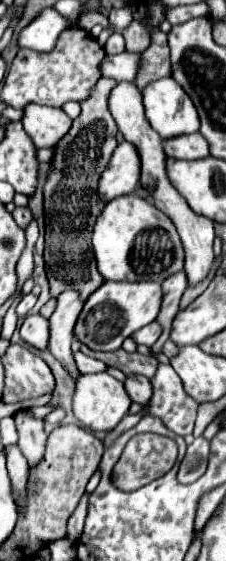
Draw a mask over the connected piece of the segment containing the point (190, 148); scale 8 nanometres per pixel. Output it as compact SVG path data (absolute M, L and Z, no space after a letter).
M200 132L164 140L164 152L166 156L178 158L178 160L198 160L198 158L210 156L208 142L202 138Z

